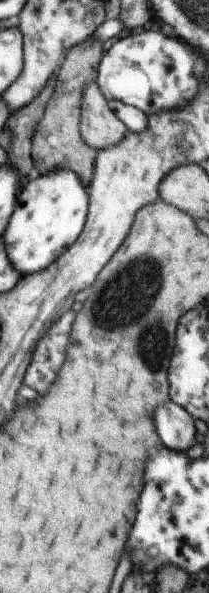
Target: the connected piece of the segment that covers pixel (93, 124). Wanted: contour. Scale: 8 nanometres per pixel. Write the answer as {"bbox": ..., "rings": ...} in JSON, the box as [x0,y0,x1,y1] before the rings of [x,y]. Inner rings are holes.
{"bbox":[80,82,126,152],"rings":[[[89,82],[81,94],[80,132],[87,146],[99,152],[117,146],[126,136],[123,122],[107,106],[96,82]]]}

